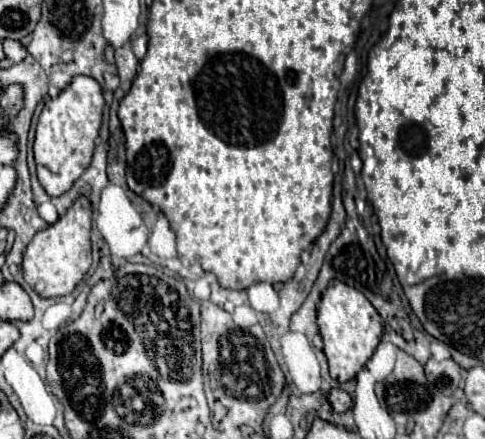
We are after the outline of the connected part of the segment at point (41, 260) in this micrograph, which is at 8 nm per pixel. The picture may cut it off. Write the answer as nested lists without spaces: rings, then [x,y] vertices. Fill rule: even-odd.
[[[79,197],[73,203],[73,207],[63,217],[59,217],[57,223],[49,225],[43,231],[37,231],[33,241],[27,245],[23,255],[25,281],[41,297],[69,295],[91,267],[89,233],[91,233],[91,203],[87,197]]]

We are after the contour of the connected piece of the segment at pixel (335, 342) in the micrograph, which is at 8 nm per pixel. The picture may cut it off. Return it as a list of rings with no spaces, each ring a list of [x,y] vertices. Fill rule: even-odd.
[[[331,281],[325,295],[321,297],[321,305],[317,309],[317,325],[325,345],[323,351],[329,361],[329,373],[339,383],[355,379],[383,337],[383,323],[377,309],[361,291],[341,281]]]

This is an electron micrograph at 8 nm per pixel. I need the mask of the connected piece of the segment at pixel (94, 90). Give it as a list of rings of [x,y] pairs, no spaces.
[[[85,75],[75,77],[71,85],[59,93],[59,97],[49,99],[43,105],[35,131],[33,153],[37,163],[37,177],[43,189],[47,191],[47,195],[51,197],[63,195],[89,167],[101,127],[103,105],[105,99],[101,85],[93,77],[85,77]]]

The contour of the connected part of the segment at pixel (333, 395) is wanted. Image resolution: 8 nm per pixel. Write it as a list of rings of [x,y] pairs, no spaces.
[[[331,389],[329,395],[327,395],[327,399],[329,399],[331,407],[333,407],[337,413],[343,413],[343,411],[351,409],[351,405],[353,405],[353,399],[351,399],[343,389]]]

